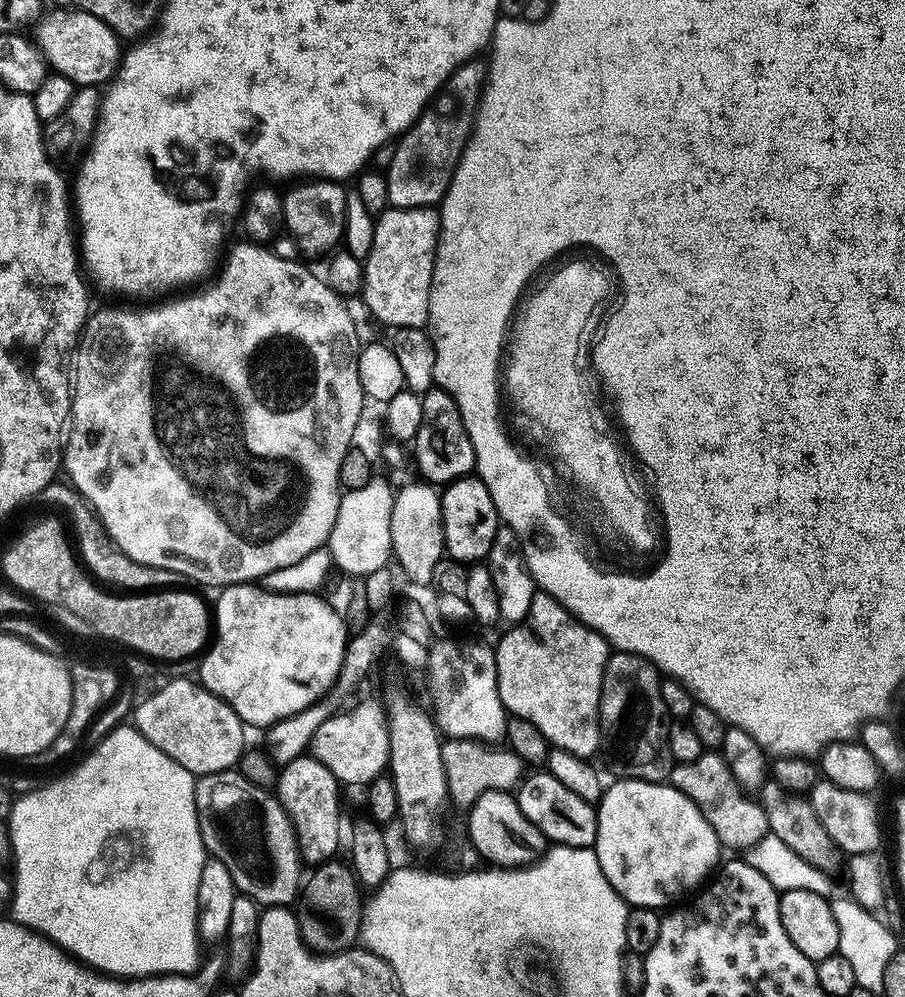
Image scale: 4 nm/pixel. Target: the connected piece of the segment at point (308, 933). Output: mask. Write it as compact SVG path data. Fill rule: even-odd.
M340 858L325 860L309 872L312 873L309 876L307 873L294 908L296 920L300 924L300 937L316 954L347 952L357 943L360 934L362 888L356 879L356 873L345 861L343 864Z

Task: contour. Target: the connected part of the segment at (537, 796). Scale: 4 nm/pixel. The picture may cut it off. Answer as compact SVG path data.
M536 770L533 772L536 772L533 776L528 774L521 779L514 792L522 814L526 814L526 818L530 818L530 822L534 822L534 826L538 826L545 841L551 842L553 845L566 848L592 848L598 834L597 805L586 802L586 798L578 798L578 794L572 793L567 786L562 786L562 782L558 782L558 778L551 776L548 771Z

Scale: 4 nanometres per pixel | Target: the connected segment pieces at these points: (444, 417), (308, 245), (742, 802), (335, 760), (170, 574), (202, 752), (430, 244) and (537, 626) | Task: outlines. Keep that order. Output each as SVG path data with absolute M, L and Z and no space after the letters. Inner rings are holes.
M431 387L420 396L422 406L422 422L414 439L416 446L416 464L425 481L436 486L447 486L453 480L461 480L464 476L473 475L476 467L474 446L470 446L470 434L466 434L466 426L462 422L462 414L458 414L458 406L450 394L438 387Z
M316 178L311 182L300 182L292 187L296 186L297 188L283 193L284 226L287 235L292 235L293 242L308 256L320 256L328 251L331 253L337 247L335 244L339 245L345 239L344 227L347 222L345 185L335 180Z
M705 750L694 762L673 763L667 783L677 788L694 802L702 817L713 827L714 834L725 849L749 850L762 842L769 834L764 805L752 800L747 791L740 787L723 755L716 750Z
M364 700L353 712L339 711L322 723L313 734L310 755L336 776L341 785L371 784L374 777L388 768L388 729L382 719L382 708L372 700Z
M53 482L44 487L42 500L61 508L68 515L67 523L72 523L71 531L74 533L74 544L78 549L79 559L85 569L101 585L111 586L116 590L131 590L136 594L143 594L149 590L180 590L185 587L186 578L174 570L162 570L154 566L144 566L142 562L134 562L134 558L126 555L120 547L110 538L110 534L104 528L104 524L96 515L95 508L67 483ZM76 531L76 536L75 532ZM113 584L113 585L112 585Z
M195 679L192 680L172 680L169 684L162 685L153 696L146 697L136 708L134 727L150 743L158 746L158 750L162 750L167 756L174 758L174 762L178 762L178 766L182 766L197 778L206 774L235 769L246 747L246 741L244 741L245 725L238 713L228 703L218 699L203 684Z
M393 208L375 217L373 245L362 260L364 281L362 299L376 320L389 324L392 330L404 327L424 328L428 323L428 299L432 285L432 263L440 237L440 213L431 208Z
M537 591L534 594L534 598L530 602L530 610L526 614L526 618L524 620L521 620L519 624L511 625L507 629L508 633L505 634L504 637L501 638L500 641L495 641L494 649L496 652L496 658L497 658L497 680L498 680L498 694L501 696L501 702L503 702L504 707L507 708L507 711L511 713L512 716L517 716L518 718L526 718L526 722L534 722L534 726L538 726L538 730L542 730L542 734L545 736L545 738L548 739L549 745L551 745L552 748L561 748L562 750L566 750L570 754L574 754L575 756L583 756L585 758L592 758L592 755L595 754L595 752L598 752L598 749L601 747L600 742L600 691L602 690L602 682L604 681L604 667L606 666L606 662L608 661L608 657L610 655L610 645L607 640L604 639L603 636L600 635L599 632L595 632L592 628L587 628L581 620L576 619L575 616L572 615L571 612L567 612L566 609L564 609L558 601L553 598L552 595L550 595L549 592L542 592Z

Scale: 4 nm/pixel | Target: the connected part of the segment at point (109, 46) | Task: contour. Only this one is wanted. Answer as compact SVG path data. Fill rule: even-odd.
M61 6L57 12L45 11L35 25L35 43L52 72L70 78L77 86L104 86L115 76L122 55L121 41L115 32L94 14Z

